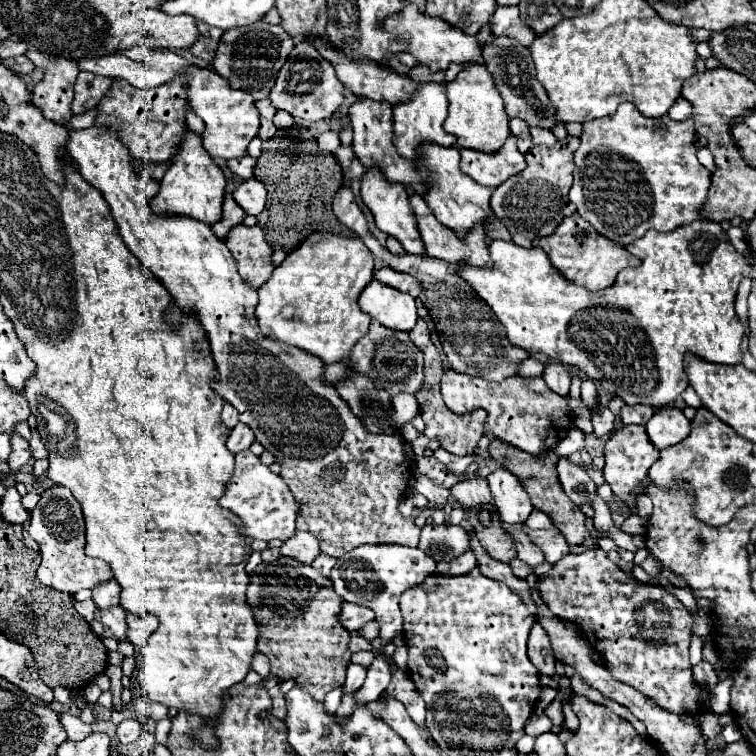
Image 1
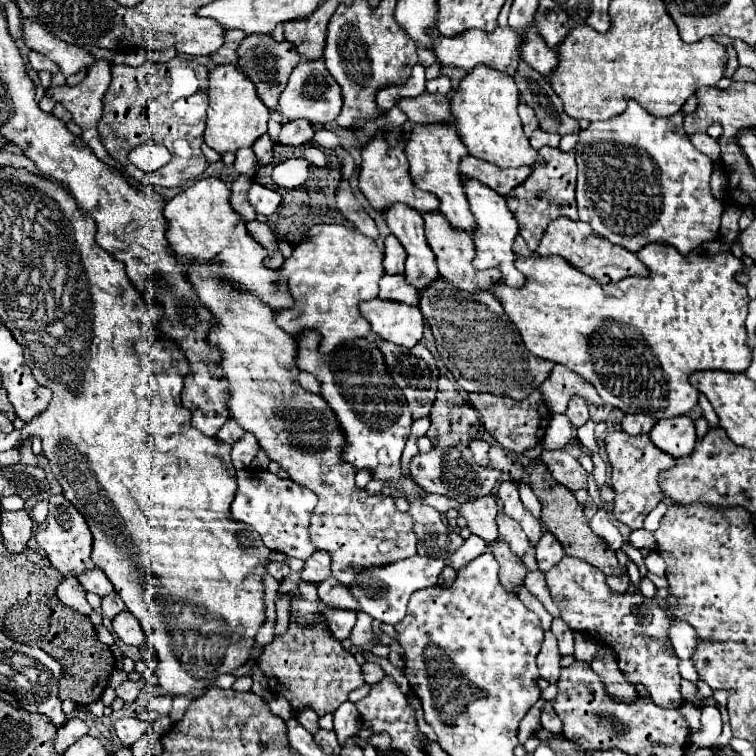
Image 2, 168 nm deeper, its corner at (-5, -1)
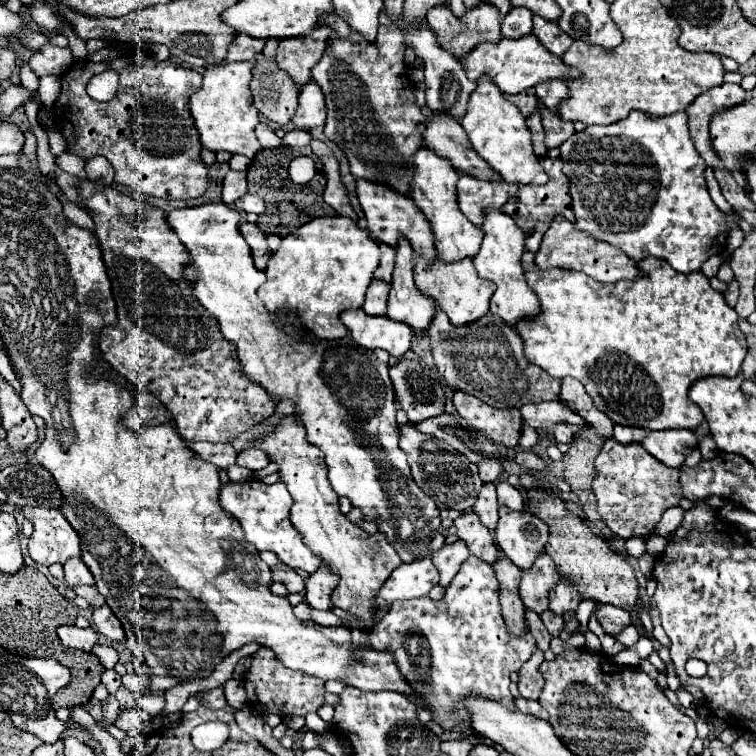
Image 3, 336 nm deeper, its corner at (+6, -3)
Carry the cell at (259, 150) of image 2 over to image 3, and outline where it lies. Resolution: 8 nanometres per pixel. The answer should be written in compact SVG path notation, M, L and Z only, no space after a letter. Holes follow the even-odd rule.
M228 171L224 177L224 189L222 189L222 201L226 205L232 205L238 197L246 193L246 173Z

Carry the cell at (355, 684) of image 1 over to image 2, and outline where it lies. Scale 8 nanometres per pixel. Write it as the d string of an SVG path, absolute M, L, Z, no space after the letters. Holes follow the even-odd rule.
M345 701L335 711L335 733L337 733L339 743L343 745L349 735L359 731L359 727L361 727L361 721L359 721L359 711L355 709L355 703Z

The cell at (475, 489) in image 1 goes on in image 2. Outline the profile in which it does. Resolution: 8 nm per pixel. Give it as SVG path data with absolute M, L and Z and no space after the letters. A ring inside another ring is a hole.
M489 493L487 497L467 501L459 507L459 513L467 519L469 531L479 535L487 543L497 541L497 537L499 537L497 525L495 525L497 511L499 511L499 505L497 505L497 497L493 493Z

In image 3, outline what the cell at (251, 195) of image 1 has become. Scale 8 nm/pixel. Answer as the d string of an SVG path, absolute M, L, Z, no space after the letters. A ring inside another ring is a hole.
M246 193L244 197L240 197L240 199L236 199L234 201L234 207L238 209L238 211L246 211L246 213L264 213L264 209L266 209L266 205L264 205L264 199L260 199L258 195L252 195L252 193Z

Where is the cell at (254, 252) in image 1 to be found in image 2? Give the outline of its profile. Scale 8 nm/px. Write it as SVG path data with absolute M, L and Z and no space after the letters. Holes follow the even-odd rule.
M249 221L247 223L247 231L251 233L251 237L261 243L267 251L269 251L269 257L273 259L273 255L277 253L277 239L273 235L273 231L267 227L267 223L259 223L259 221Z

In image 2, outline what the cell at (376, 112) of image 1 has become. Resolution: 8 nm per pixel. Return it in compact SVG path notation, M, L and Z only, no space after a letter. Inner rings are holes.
M377 133L373 139L369 139L369 143L361 149L361 171L359 171L359 189L361 193L369 199L371 207L375 207L377 211L383 211L385 207L389 207L391 203L405 203L421 213L427 211L437 211L439 209L439 199L433 193L421 191L415 187L415 183L411 181L409 175L409 165L405 159L405 133L401 133L401 137L397 139L395 145L389 145L389 141L385 139L383 133Z

